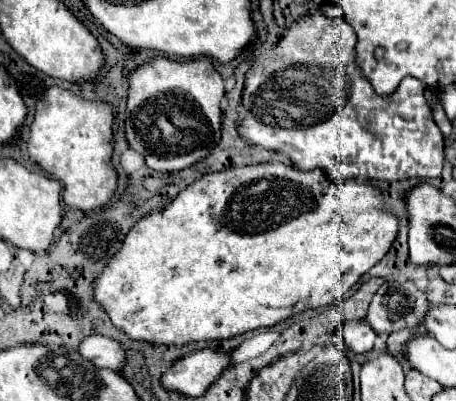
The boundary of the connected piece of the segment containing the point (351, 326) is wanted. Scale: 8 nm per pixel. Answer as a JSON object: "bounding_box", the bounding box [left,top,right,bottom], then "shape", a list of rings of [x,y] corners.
{"bounding_box":[343,321,377,353],"shape":[[[345,321],[343,331],[347,347],[351,347],[355,353],[367,353],[373,349],[377,333],[371,329],[371,325],[367,325],[367,321]]]}

